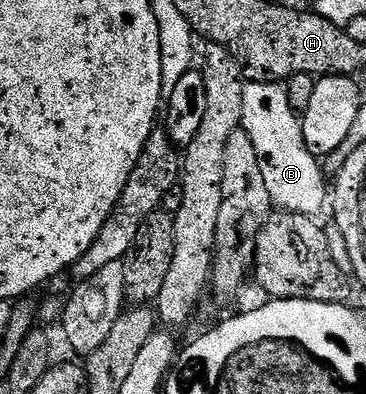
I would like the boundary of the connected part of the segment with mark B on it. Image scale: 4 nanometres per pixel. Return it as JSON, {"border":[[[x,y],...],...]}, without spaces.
{"border":[[[246,82],[241,129],[246,130],[248,136],[252,136],[252,144],[256,144],[264,184],[268,184],[270,201],[279,211],[318,216],[325,206],[327,209],[328,182],[326,186],[323,163],[308,150],[299,111],[288,104],[288,92],[283,83]]]}

